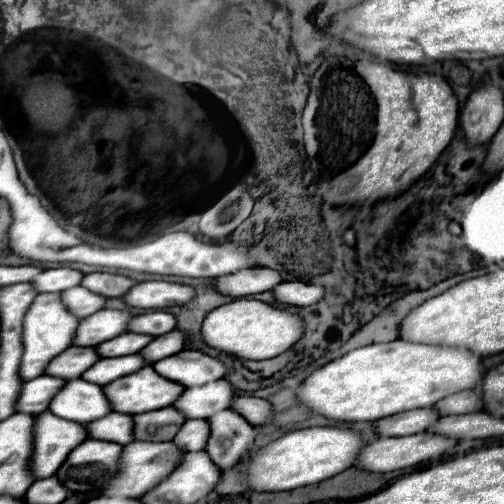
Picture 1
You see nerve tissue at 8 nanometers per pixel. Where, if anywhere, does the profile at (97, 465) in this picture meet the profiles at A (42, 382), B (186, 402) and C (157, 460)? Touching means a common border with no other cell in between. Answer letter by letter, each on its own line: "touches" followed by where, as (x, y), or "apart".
A: apart
B: apart
C: touches (118, 471)

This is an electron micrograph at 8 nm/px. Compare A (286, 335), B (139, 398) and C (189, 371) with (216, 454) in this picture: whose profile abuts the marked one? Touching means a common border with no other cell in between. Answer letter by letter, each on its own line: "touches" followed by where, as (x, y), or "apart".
A: apart
B: apart
C: apart

